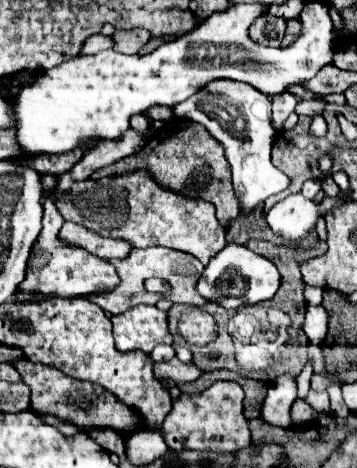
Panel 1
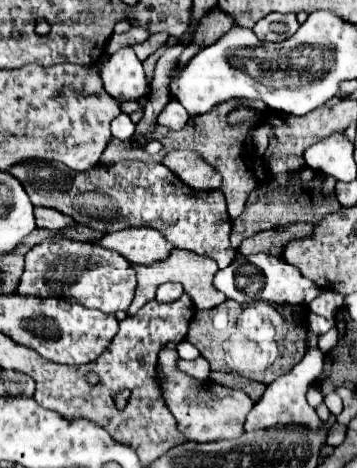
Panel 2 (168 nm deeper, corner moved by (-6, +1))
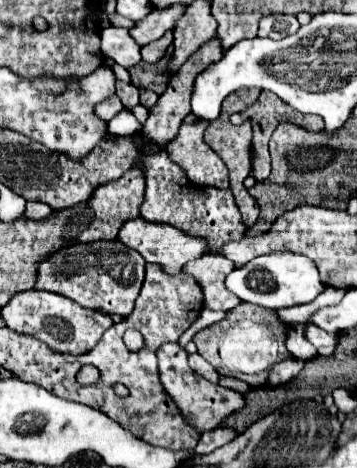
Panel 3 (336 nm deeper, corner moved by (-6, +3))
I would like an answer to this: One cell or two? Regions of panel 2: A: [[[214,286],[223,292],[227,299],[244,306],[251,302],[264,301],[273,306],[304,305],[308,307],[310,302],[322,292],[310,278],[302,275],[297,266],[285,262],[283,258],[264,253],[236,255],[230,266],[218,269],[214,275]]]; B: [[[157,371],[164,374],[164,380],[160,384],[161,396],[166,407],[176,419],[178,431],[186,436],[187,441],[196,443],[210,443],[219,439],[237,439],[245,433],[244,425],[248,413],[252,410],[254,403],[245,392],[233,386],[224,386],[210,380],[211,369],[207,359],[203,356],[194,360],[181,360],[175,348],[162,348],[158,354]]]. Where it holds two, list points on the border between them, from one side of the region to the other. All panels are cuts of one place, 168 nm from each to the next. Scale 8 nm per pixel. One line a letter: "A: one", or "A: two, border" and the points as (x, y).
A: one
B: two, border (179, 359), (177, 367), (181, 371), (197, 379), (209, 380)

